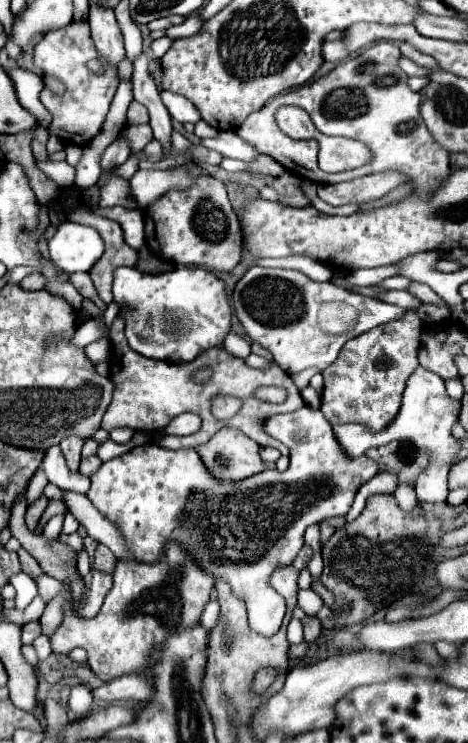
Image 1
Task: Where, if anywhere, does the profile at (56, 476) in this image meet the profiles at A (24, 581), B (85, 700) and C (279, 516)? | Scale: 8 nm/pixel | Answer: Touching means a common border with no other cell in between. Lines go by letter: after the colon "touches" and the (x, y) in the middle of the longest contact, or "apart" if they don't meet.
A: apart
B: apart
C: touches (90, 484)

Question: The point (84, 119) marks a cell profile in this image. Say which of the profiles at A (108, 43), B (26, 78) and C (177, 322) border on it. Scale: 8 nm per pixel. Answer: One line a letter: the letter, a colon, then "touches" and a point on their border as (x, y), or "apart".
A: touches (93, 39)
B: touches (45, 107)
C: apart

